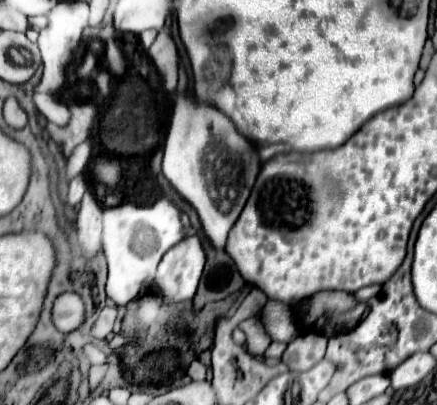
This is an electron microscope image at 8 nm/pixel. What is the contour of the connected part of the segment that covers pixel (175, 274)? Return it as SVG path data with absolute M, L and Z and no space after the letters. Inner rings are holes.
M197 235L173 245L161 259L155 283L165 301L193 299L205 265L205 251Z

